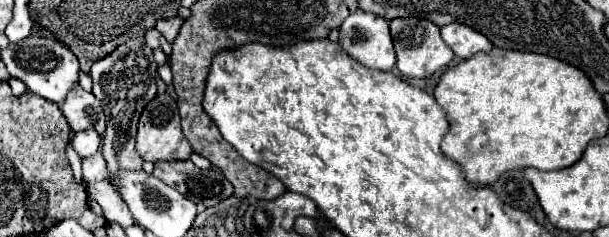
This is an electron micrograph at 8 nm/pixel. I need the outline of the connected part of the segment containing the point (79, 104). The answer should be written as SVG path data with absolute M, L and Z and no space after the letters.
M75 86L67 94L65 102L61 104L61 112L75 132L87 130L87 128L93 128L99 134L105 132L107 120L105 120L101 102L91 92L85 92L81 86Z

